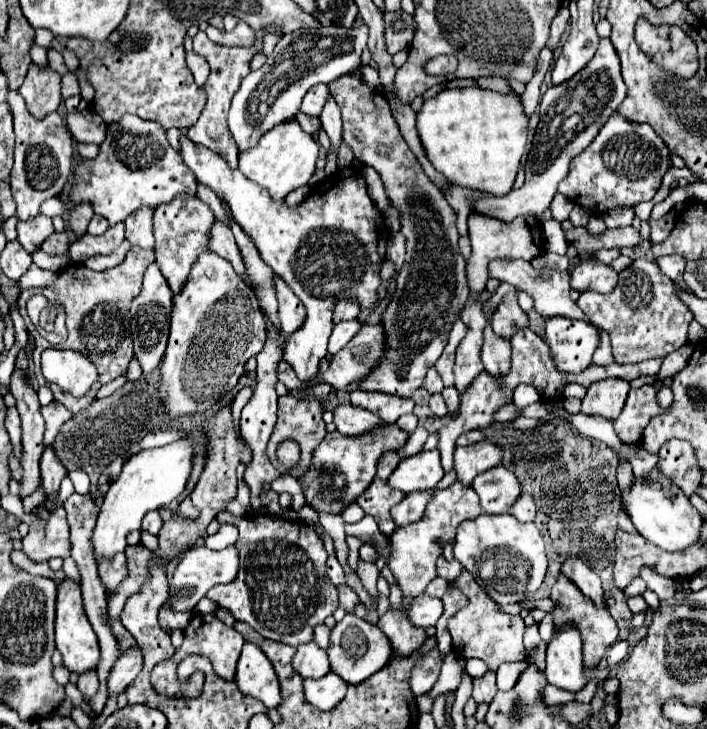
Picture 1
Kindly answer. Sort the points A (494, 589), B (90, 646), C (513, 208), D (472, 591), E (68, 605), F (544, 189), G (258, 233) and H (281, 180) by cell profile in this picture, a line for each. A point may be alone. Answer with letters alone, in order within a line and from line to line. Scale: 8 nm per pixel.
A
B E
C F
D
G
H

